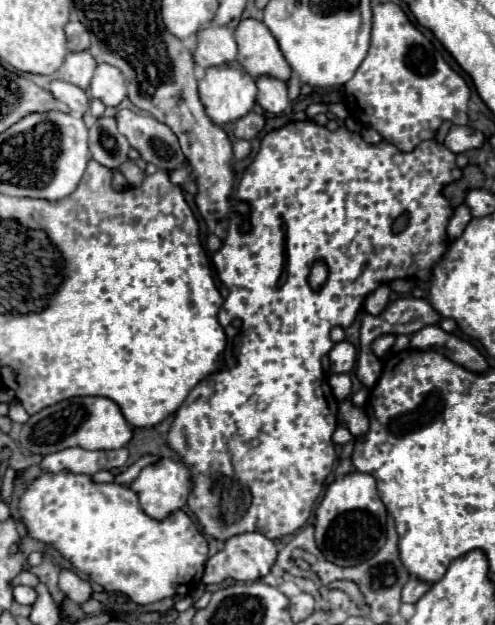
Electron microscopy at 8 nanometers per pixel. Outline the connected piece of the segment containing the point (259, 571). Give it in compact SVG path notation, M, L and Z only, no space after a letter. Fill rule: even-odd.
M260 532L232 536L230 540L226 540L226 544L224 544L224 548L220 552L216 552L212 558L208 558L202 582L204 584L218 584L224 578L232 578L232 580L238 580L238 582L260 580L270 572L272 564L276 562L276 556L278 556L276 544L272 540L268 540L264 534L260 534Z

